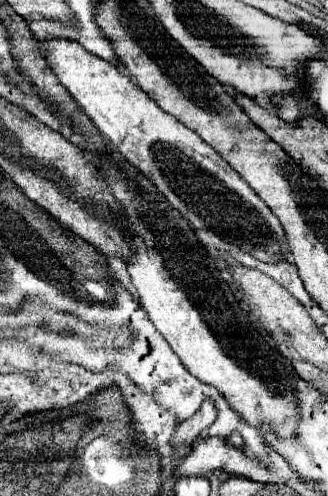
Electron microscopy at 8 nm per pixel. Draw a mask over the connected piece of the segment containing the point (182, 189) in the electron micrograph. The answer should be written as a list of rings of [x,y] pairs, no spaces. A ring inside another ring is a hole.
[[[50,38],[42,48],[48,66],[92,124],[124,154],[124,158],[128,158],[128,162],[154,182],[166,200],[180,210],[194,228],[210,230],[224,242],[264,262],[286,256],[288,242],[284,228],[258,194],[254,194],[216,150],[148,98],[126,72],[66,38]]]

